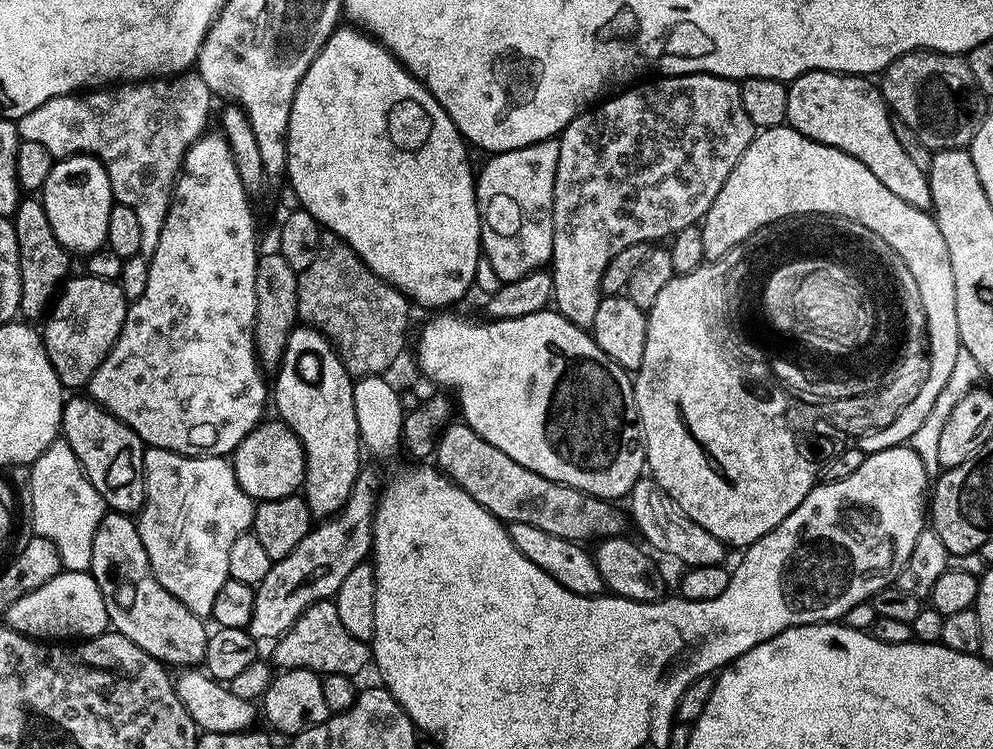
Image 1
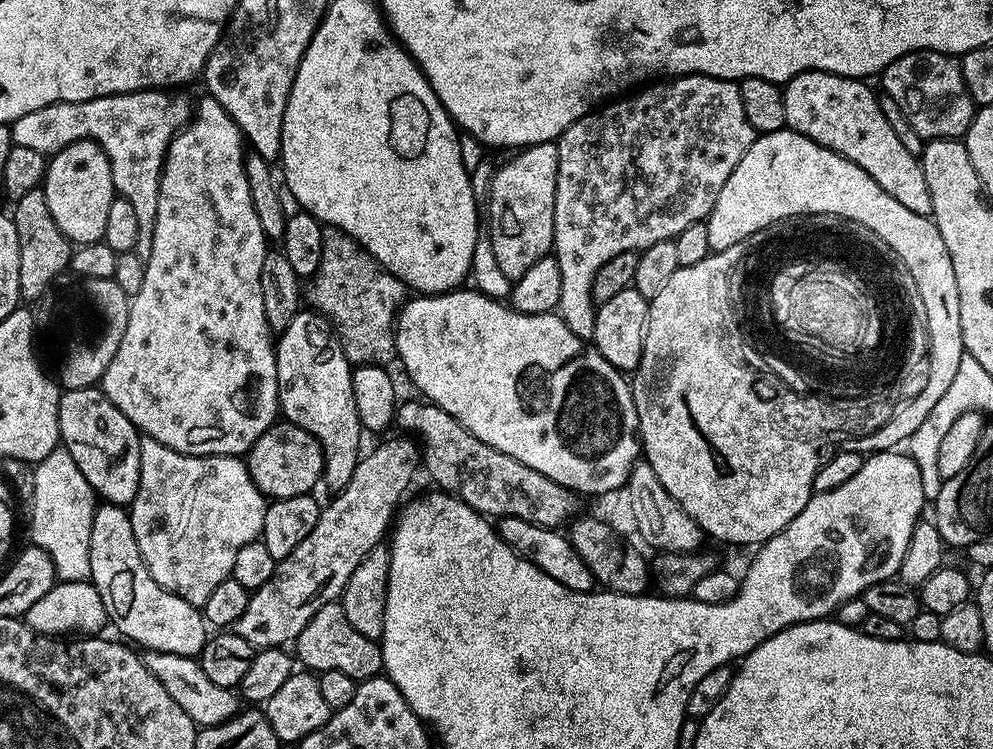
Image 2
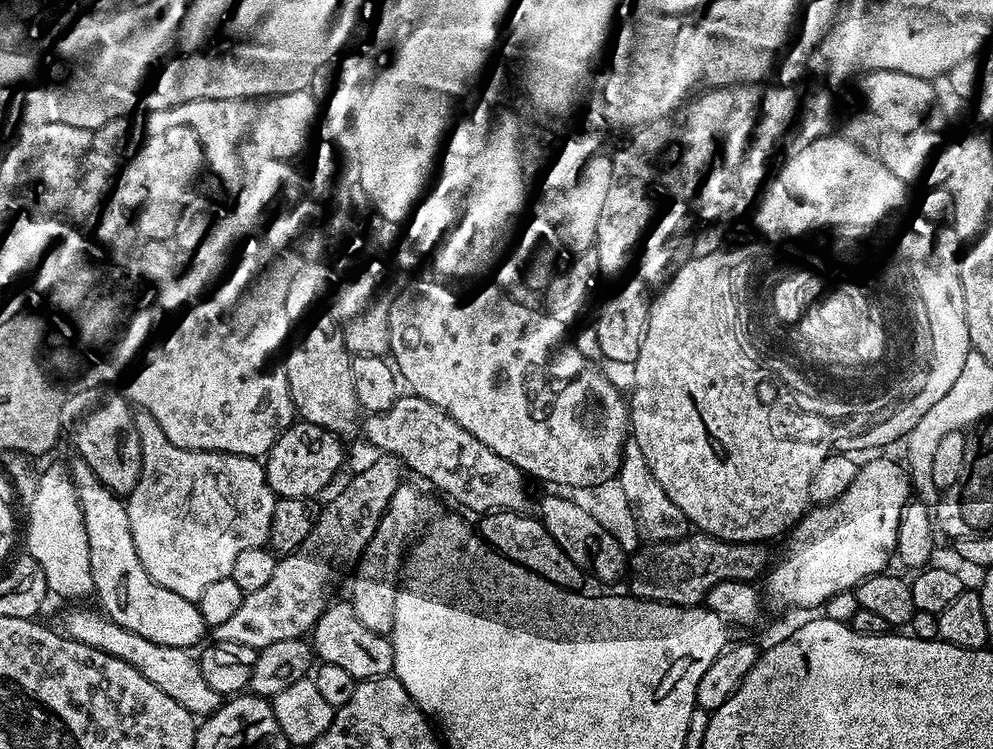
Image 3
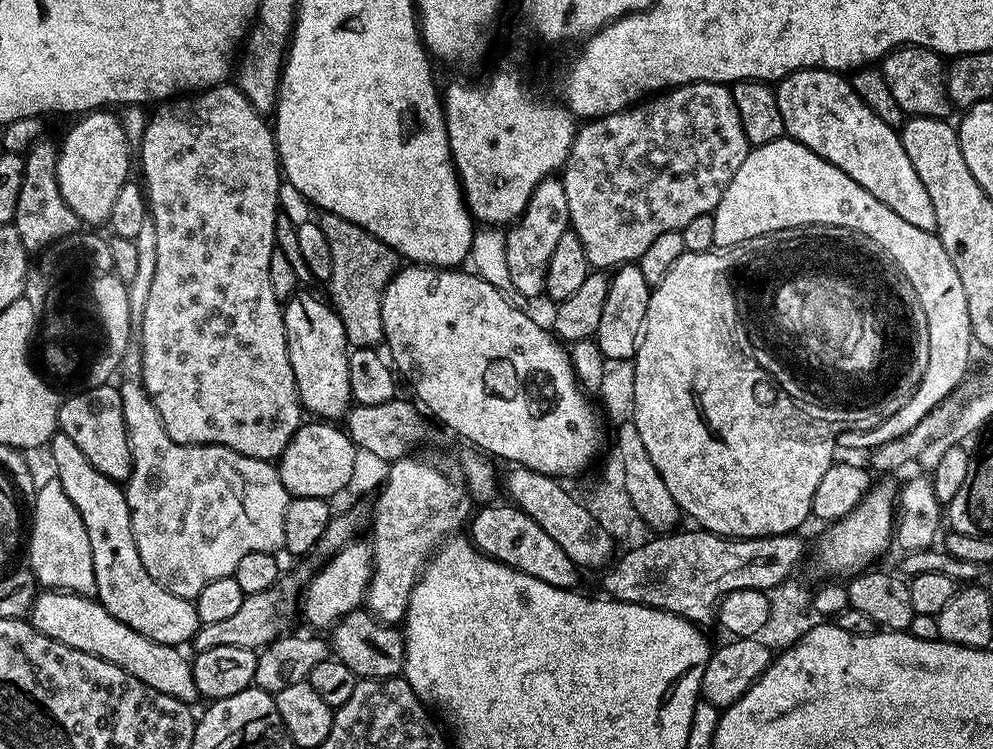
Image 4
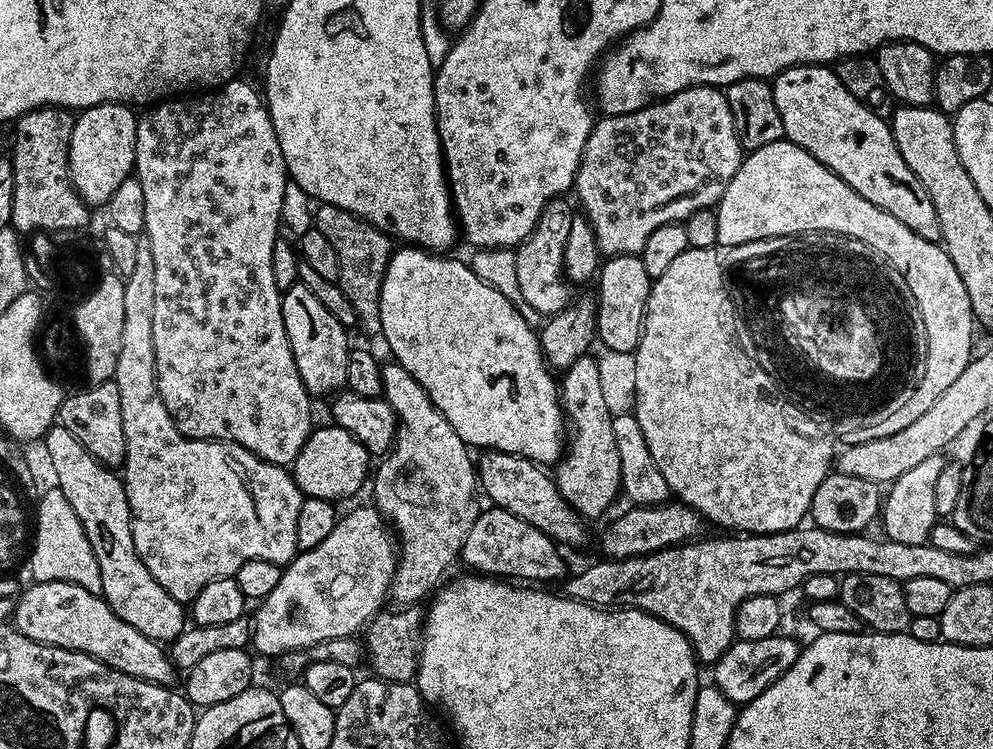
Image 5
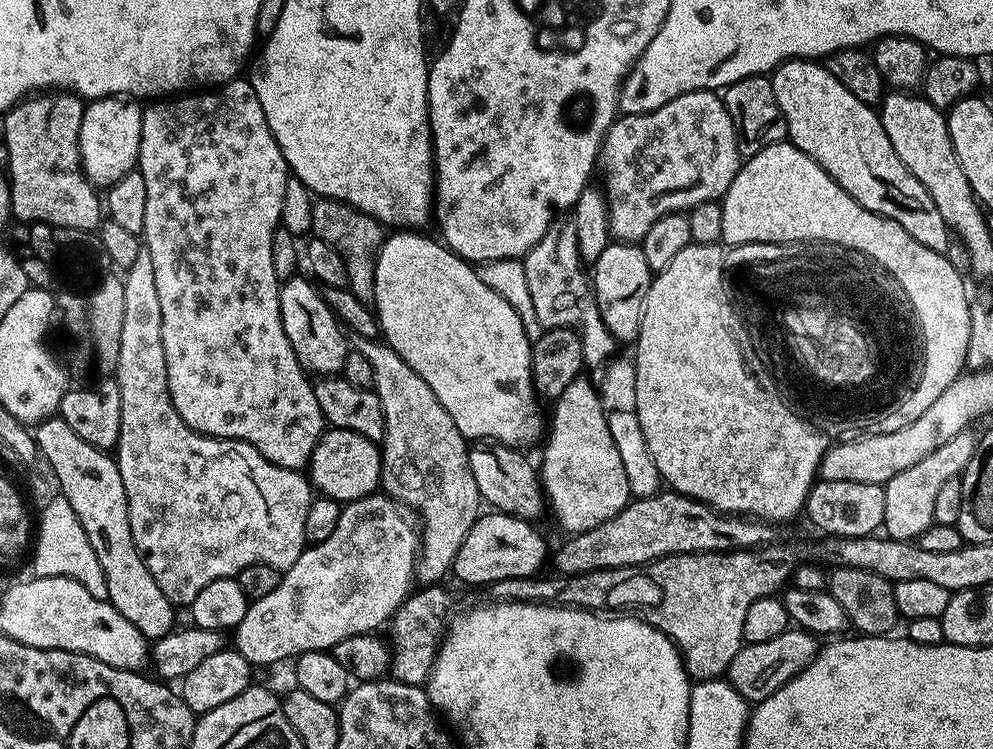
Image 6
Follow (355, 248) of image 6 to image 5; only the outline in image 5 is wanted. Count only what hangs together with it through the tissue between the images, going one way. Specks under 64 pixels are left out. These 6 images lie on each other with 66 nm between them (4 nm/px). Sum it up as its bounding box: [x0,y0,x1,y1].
[314,204,394,334]

